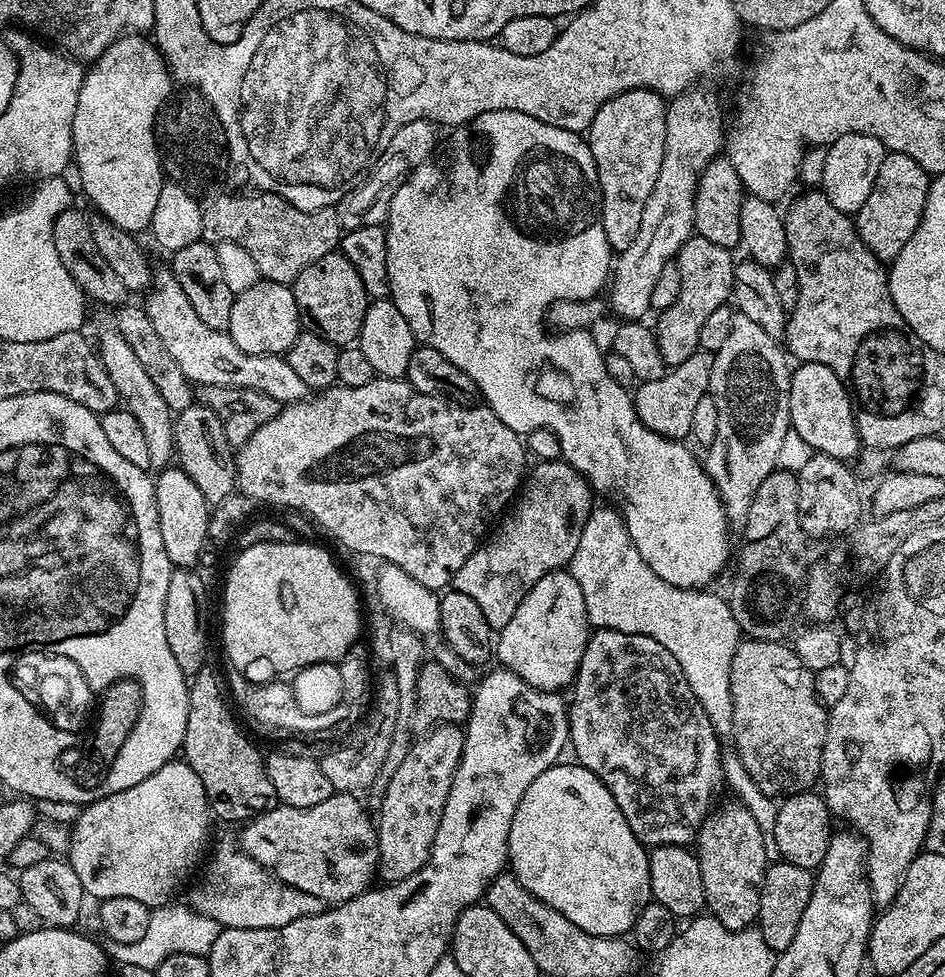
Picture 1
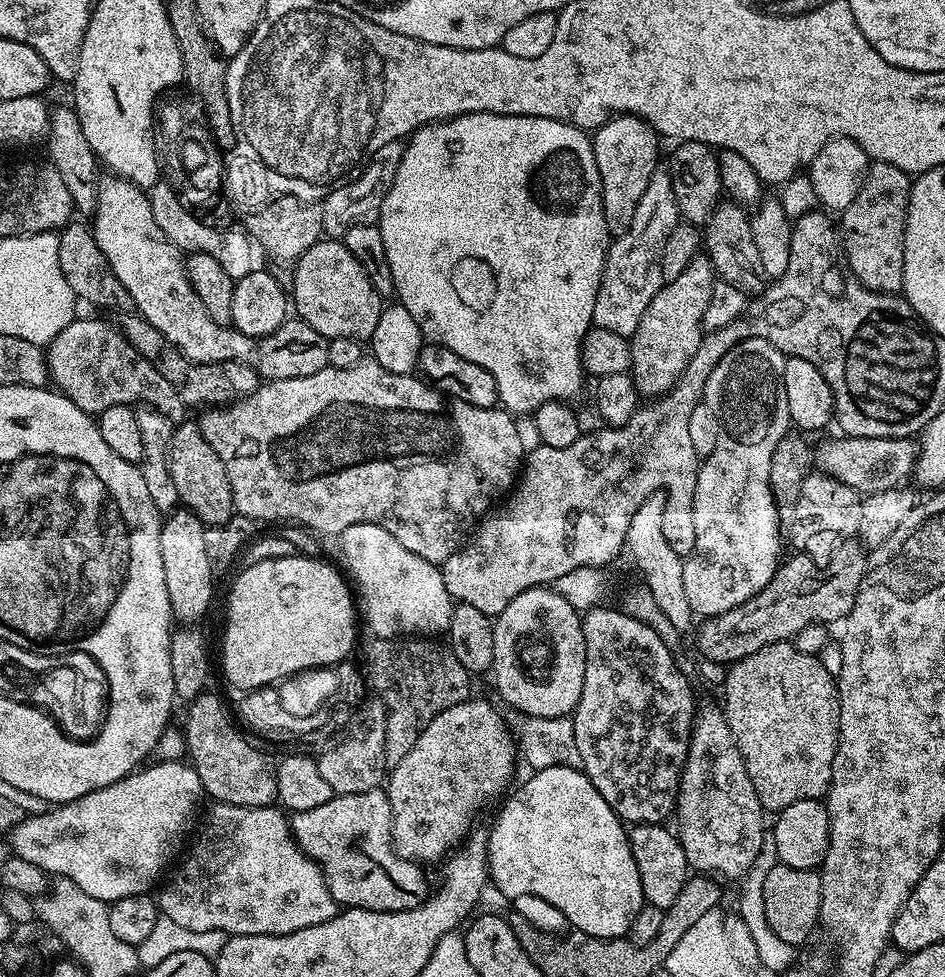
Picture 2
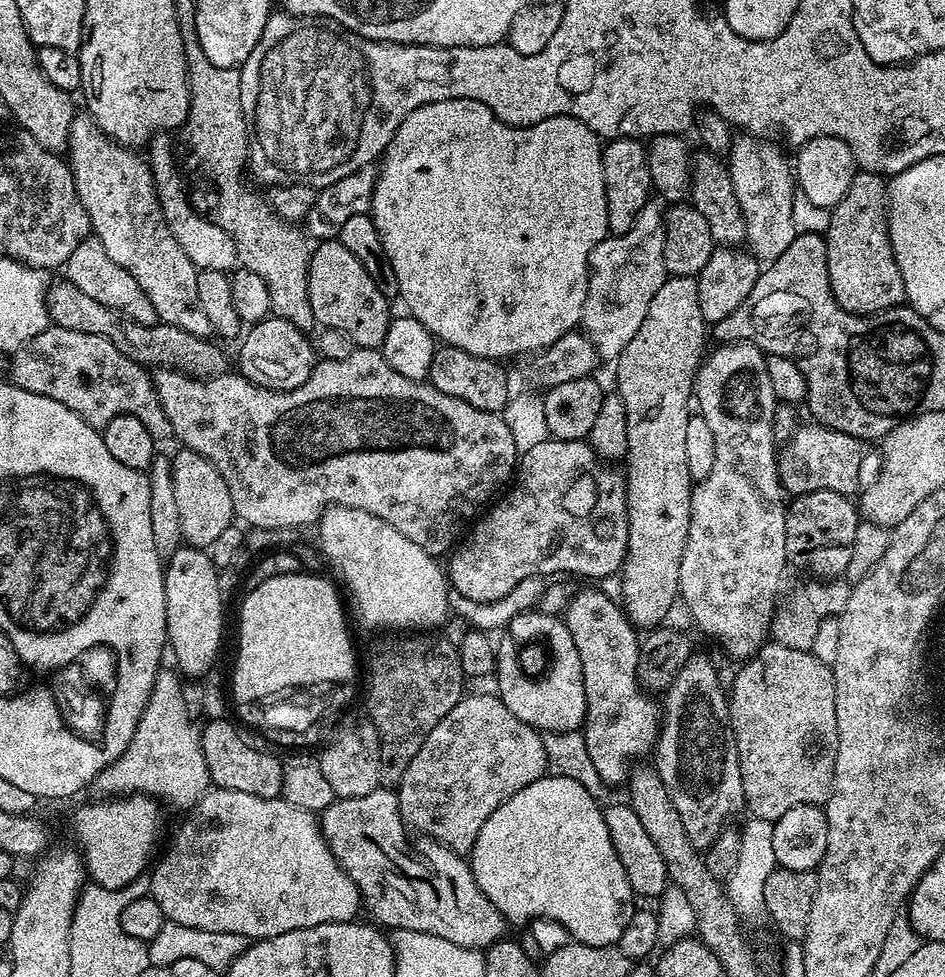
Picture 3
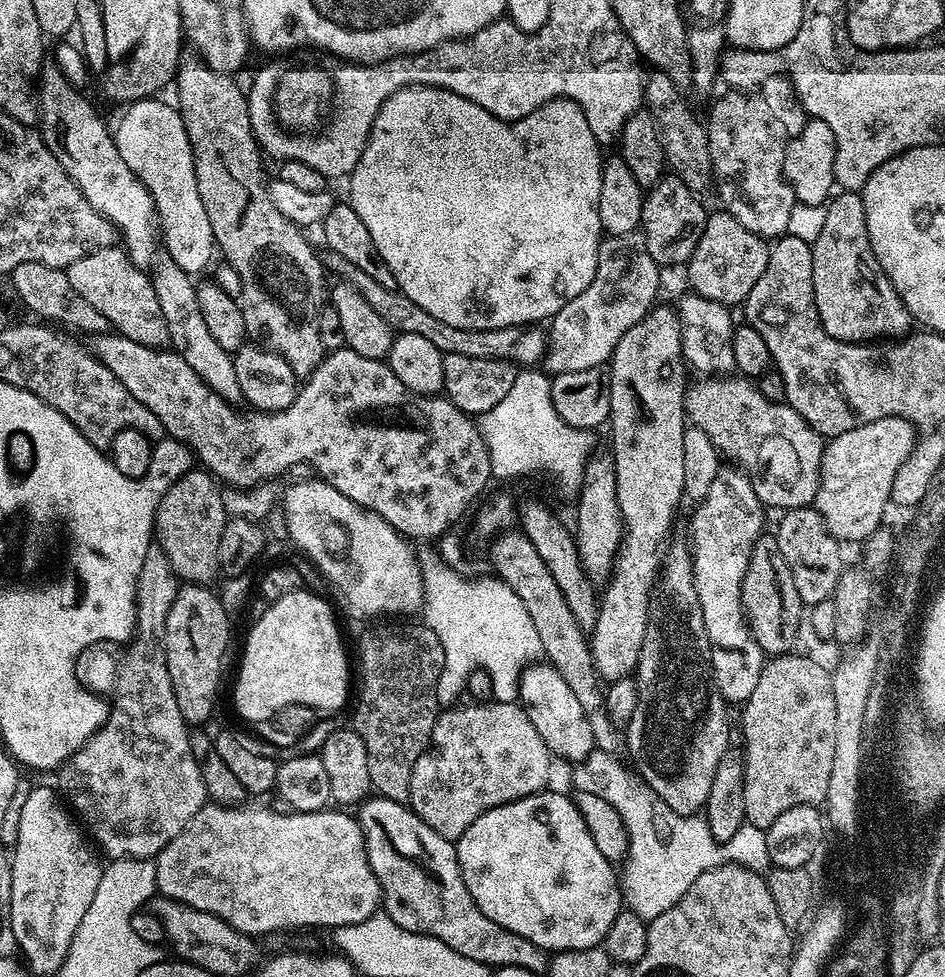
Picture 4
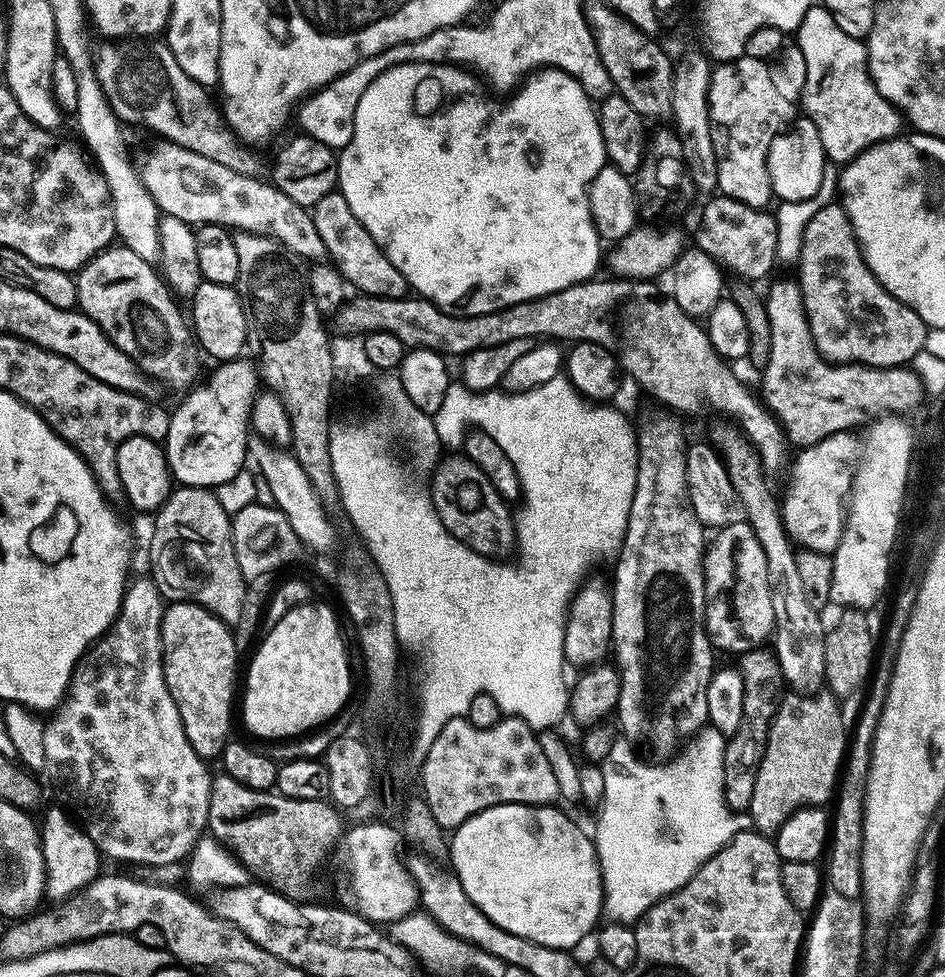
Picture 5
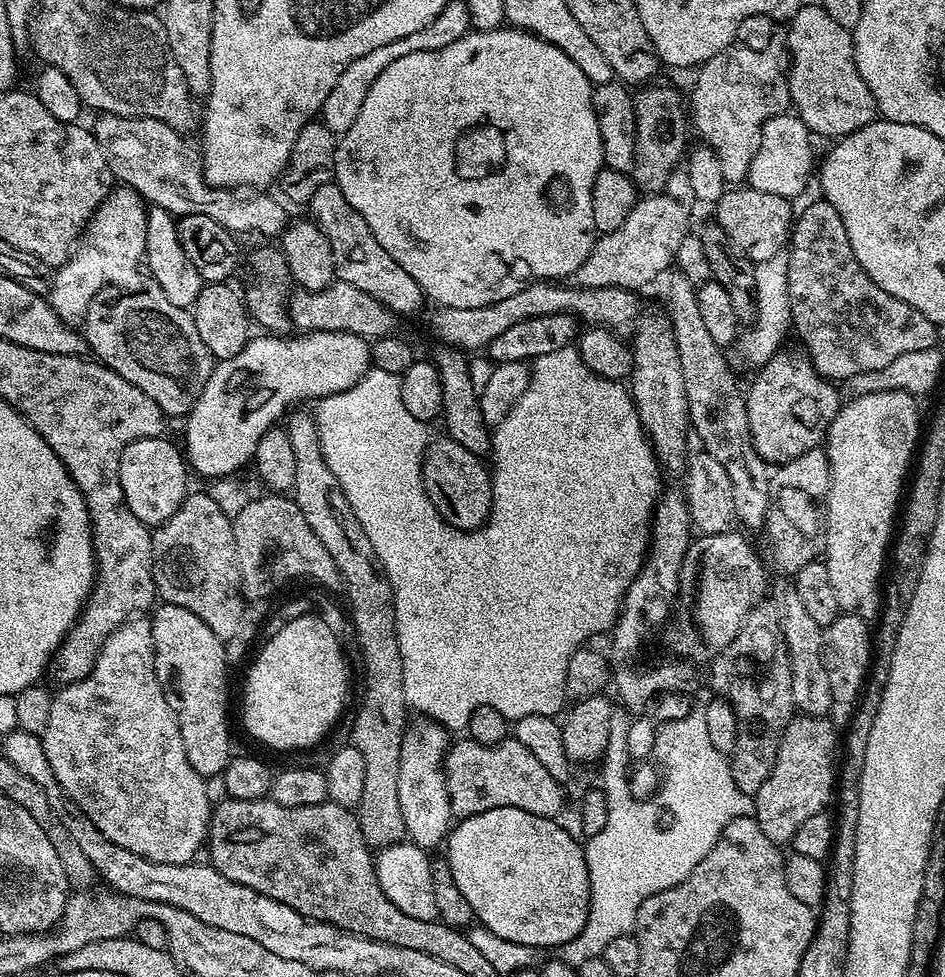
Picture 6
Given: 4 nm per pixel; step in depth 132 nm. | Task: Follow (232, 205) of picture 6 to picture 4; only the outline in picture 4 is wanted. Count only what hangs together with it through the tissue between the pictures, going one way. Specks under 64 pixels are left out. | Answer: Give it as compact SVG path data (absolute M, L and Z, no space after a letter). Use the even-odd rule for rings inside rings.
M327 253L326 268L329 273L337 272L341 281L353 284L364 295L366 302L370 302L370 306L374 306L374 310L386 321L386 326L392 328L393 333L418 334L421 338L427 338L433 346L438 346L438 350L444 354L466 354L468 358L494 358L508 360L517 366L536 366L543 361L548 350L548 337L543 327L519 324L498 330L462 330L462 326L449 326L439 318L434 318L434 314L426 314L422 306L410 302L410 298L406 298L406 294L396 288L378 286L370 274L358 270L338 254Z

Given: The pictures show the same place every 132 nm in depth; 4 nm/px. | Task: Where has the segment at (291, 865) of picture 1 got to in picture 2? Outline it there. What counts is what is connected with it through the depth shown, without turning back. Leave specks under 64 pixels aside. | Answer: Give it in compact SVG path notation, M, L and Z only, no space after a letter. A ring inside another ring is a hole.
M375 788L369 792L333 795L330 802L318 810L295 813L290 820L296 844L324 871L326 886L337 905L349 908L369 908L375 912L401 912L417 908L429 895L424 881L425 869L414 860L403 860L392 848L392 811L387 791Z

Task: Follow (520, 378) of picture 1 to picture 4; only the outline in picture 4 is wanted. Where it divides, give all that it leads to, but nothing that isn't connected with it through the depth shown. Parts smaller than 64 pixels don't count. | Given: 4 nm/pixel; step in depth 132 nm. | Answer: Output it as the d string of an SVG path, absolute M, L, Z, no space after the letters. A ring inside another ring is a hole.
M411 84L410 87L395 92L378 110L368 135L368 145L362 150L362 158L358 158L354 170L347 177L346 183L348 183L349 196L347 196L347 199L351 203L354 214L358 214L358 218L362 218L363 224L366 225L366 230L370 230L370 238L374 238L374 246L378 250L380 261L386 266L390 266L390 270L396 279L396 288L402 294L406 294L406 298L410 298L410 302L422 306L422 310L426 310L426 314L434 314L434 318L439 318L449 326L462 326L462 330L498 330L499 328L518 326L519 324L532 326L537 322L551 321L552 316L558 314L558 310L562 310L562 306L566 306L566 302L570 302L570 298L578 298L578 294L582 294L582 290L586 290L586 286L590 286L590 282L594 278L594 270L598 262L598 250L602 239L602 229L598 218L598 202L602 193L596 188L596 172L602 167L600 152L602 152L602 146L594 138L594 134L590 130L590 122L586 122L583 110L572 100L551 100L543 104L538 110L531 112L529 116L509 122L499 120L497 116L490 114L482 106L478 106L445 88L431 88L421 84Z

